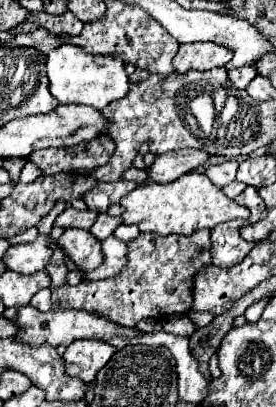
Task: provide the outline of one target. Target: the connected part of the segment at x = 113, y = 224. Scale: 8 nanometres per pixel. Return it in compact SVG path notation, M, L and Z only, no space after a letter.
M99 214L97 220L95 220L95 224L91 226L89 232L91 232L97 240L105 240L105 238L111 236L111 234L115 232L115 228L121 226L121 224L123 224L121 216L113 218L113 216L109 216L109 214Z

